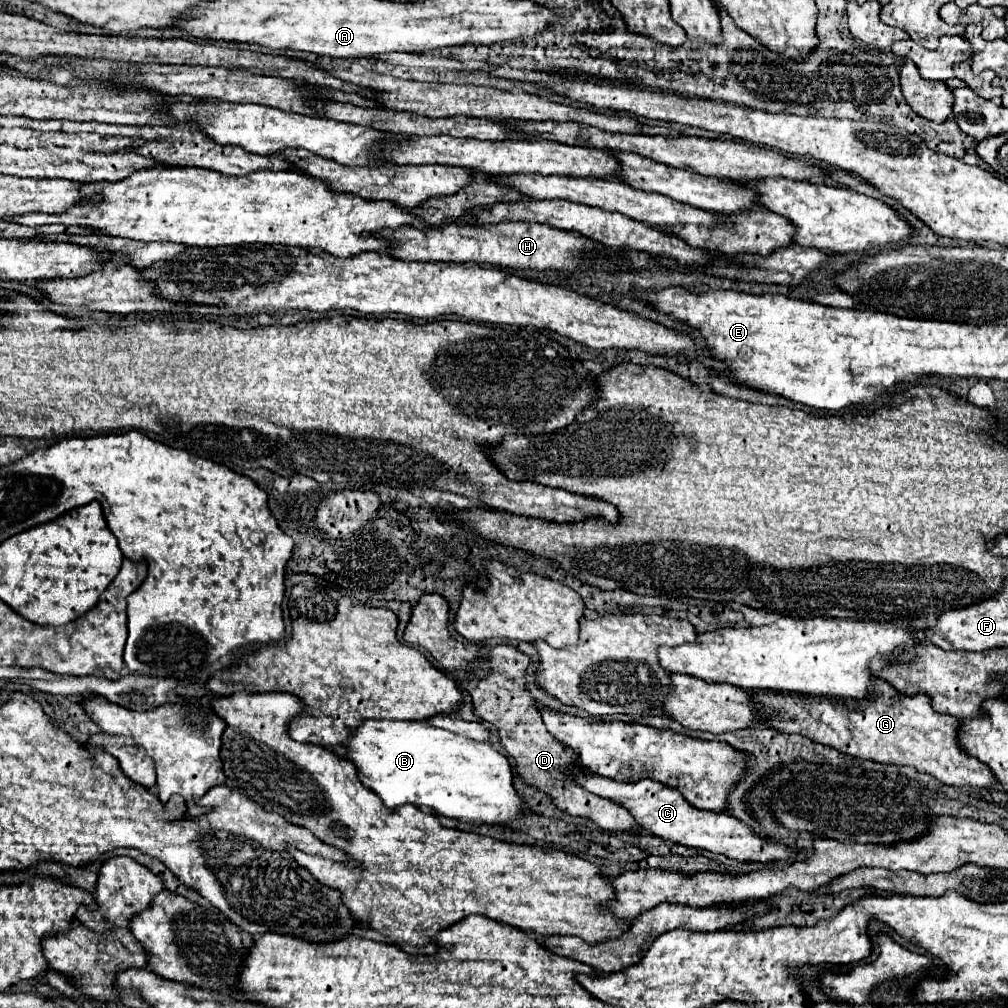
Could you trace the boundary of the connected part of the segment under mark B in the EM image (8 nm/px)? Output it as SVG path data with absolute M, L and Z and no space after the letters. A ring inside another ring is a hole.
M369 719L355 731L351 741L347 741L345 749L347 749L347 759L351 759L357 765L359 779L363 781L363 785L375 791L383 799L383 803L391 809L405 803L411 803L417 807L425 805L449 819L487 823L487 825L513 823L525 815L525 801L513 785L509 759L501 755L491 743L479 743L479 741L467 739L463 735L437 729L425 721L421 723L421 721Z

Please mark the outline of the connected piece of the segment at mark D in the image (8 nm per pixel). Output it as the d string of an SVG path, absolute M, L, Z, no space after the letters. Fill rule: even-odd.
M425 593L413 609L403 639L407 643L409 639L417 639L415 645L425 647L439 663L439 667L445 673L453 675L455 681L471 695L475 715L495 723L503 747L517 761L517 771L521 773L521 777L529 785L549 793L553 797L553 803L559 809L567 811L569 815L587 817L605 831L617 831L617 833L639 831L637 821L633 821L631 813L623 805L597 797L587 789L583 789L581 785L577 785L575 779L571 779L569 771L575 765L577 755L573 753L573 749L561 745L551 733L547 733L545 723L541 719L541 709L533 699L533 695L527 691L527 667L531 659L511 645L499 645L493 651L489 647L479 647L475 643L461 643L455 637L451 637L447 621L449 621L449 601L443 595Z

